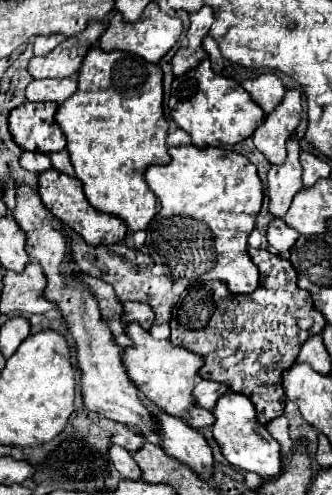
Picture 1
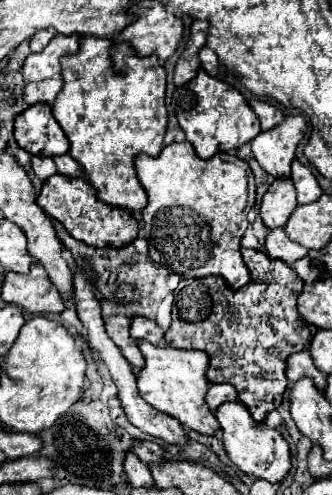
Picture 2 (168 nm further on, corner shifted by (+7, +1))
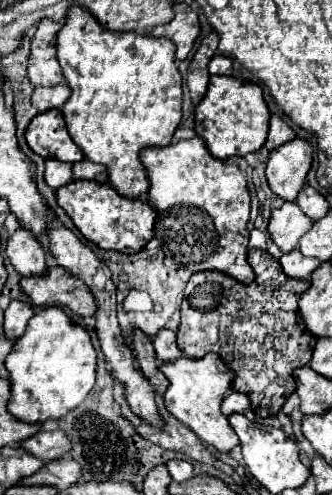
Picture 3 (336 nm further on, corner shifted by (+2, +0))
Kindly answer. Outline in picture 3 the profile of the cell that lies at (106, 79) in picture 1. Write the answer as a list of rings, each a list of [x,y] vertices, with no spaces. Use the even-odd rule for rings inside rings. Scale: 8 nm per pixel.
[[[71,6],[63,28],[57,34],[57,60],[71,88],[71,96],[63,106],[63,116],[73,142],[83,150],[85,158],[107,166],[109,182],[127,198],[139,198],[147,192],[149,182],[139,152],[147,146],[167,146],[181,122],[183,88],[181,74],[175,64],[175,44],[169,38],[155,38],[137,32],[105,30],[89,10]]]

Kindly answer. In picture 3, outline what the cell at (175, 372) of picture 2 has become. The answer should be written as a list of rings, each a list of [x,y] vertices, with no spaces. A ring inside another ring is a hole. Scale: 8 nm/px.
[[[209,352],[207,356],[197,360],[181,356],[175,362],[161,364],[159,370],[169,380],[169,388],[163,396],[165,406],[179,422],[189,426],[203,442],[211,444],[219,452],[231,452],[235,446],[239,446],[239,438],[231,430],[227,416],[221,414],[221,402],[225,398],[225,392],[231,390],[231,382],[235,376],[217,354]]]

